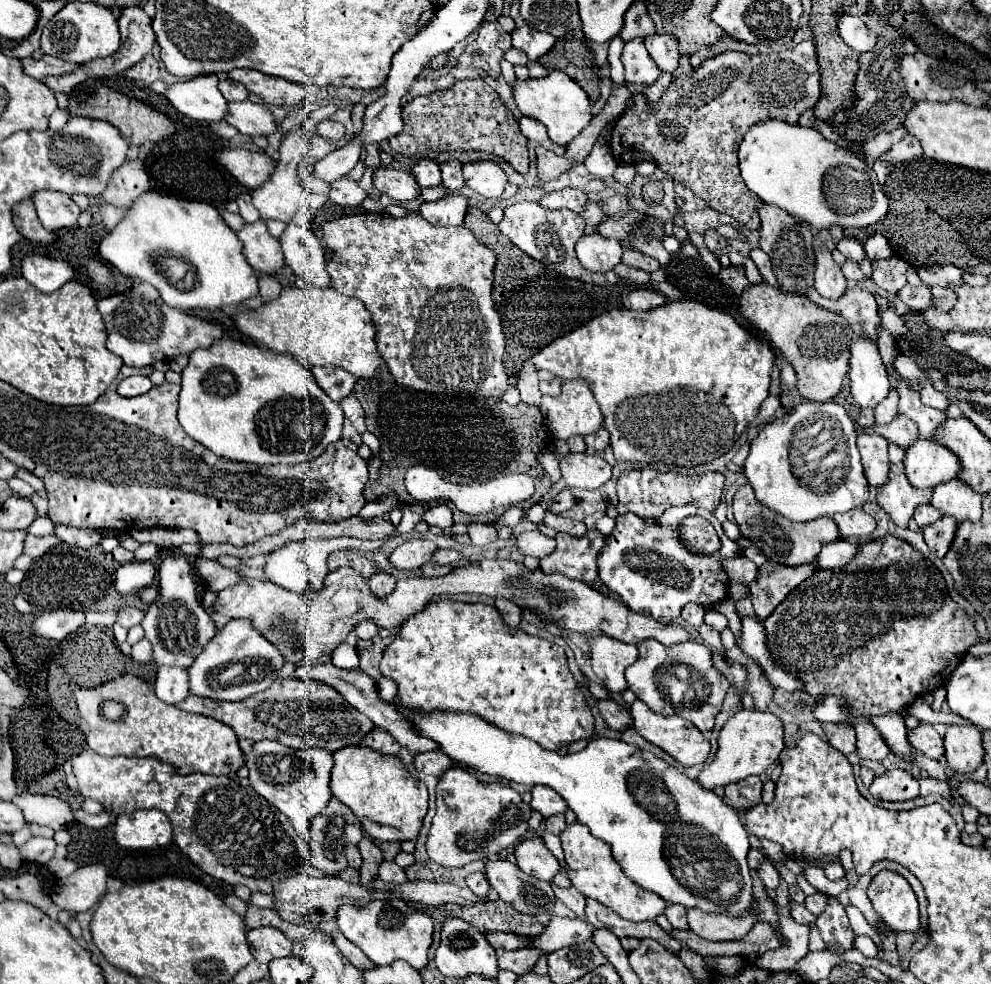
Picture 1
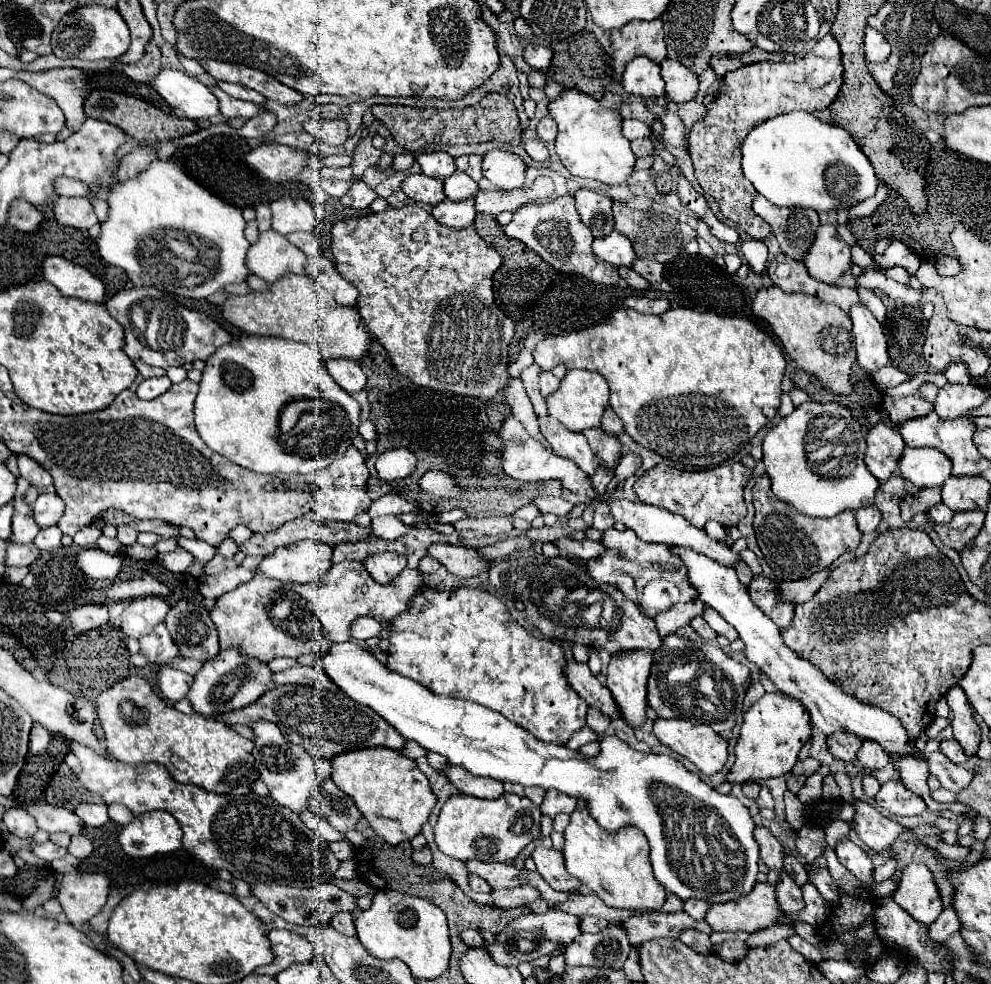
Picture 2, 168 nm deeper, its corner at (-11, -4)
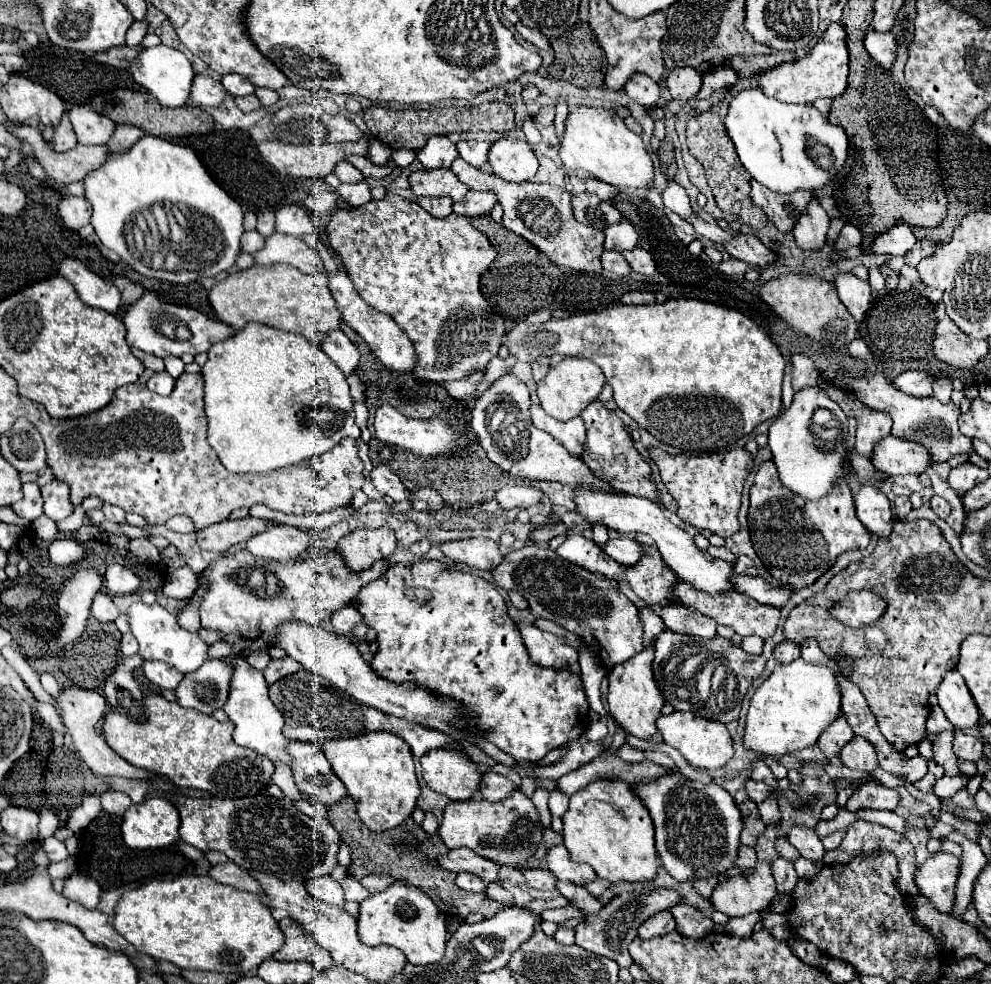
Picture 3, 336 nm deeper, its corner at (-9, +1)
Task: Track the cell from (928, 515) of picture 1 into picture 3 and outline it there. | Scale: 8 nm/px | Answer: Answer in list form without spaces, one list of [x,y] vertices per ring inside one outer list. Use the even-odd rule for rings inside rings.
[[[935,495],[933,499],[931,499],[931,509],[935,511],[935,515],[939,515],[941,519],[947,519],[949,517],[949,503],[943,499],[943,497],[939,497],[939,495]]]

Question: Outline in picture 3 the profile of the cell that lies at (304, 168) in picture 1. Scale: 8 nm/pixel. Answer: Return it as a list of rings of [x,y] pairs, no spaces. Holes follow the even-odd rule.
[[[341,163],[341,165],[337,165],[335,175],[337,175],[339,181],[343,181],[343,183],[359,183],[359,181],[365,179],[363,173],[361,173],[359,169],[355,169],[351,163]]]

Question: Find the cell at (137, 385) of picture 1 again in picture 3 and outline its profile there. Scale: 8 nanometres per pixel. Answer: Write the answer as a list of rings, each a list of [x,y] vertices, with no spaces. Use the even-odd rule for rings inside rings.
[[[167,371],[155,373],[155,375],[147,381],[147,387],[149,387],[151,391],[159,393],[159,395],[169,395],[169,393],[173,391],[173,387],[175,387],[175,379],[173,379]]]

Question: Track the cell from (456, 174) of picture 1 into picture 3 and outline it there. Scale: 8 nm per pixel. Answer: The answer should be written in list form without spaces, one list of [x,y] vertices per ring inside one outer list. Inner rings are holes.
[[[459,141],[457,149],[459,149],[459,155],[469,165],[483,167],[487,161],[487,153],[489,153],[491,145],[493,145],[493,141]]]

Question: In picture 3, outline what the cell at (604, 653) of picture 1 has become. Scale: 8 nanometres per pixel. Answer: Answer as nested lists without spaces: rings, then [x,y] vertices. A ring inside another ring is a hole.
[[[643,649],[641,653],[633,655],[625,665],[617,665],[609,673],[609,711],[623,725],[625,731],[639,739],[649,739],[657,733],[655,721],[661,715],[665,705],[665,697],[661,695],[655,679],[653,679],[653,649]]]

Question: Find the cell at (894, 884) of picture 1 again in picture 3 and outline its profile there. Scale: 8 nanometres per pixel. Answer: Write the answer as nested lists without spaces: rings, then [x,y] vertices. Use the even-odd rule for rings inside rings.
[[[933,853],[915,875],[915,883],[921,895],[929,897],[933,905],[943,911],[951,913],[955,905],[955,885],[959,877],[961,859],[953,853]]]

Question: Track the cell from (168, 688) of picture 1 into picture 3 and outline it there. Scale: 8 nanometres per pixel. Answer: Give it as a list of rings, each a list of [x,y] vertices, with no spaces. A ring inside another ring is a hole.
[[[145,661],[143,673],[159,689],[175,689],[183,677],[181,673],[177,673],[177,669],[173,669],[171,665],[165,665],[163,661]]]

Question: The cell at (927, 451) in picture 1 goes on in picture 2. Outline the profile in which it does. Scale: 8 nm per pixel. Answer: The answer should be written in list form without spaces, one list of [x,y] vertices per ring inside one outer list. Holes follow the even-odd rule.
[[[907,448],[899,462],[899,472],[917,488],[943,486],[951,474],[951,460],[935,448]]]

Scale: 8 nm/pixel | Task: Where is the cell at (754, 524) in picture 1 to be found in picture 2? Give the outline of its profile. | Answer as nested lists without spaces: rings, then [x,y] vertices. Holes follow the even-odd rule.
[[[767,474],[759,476],[753,486],[753,506],[755,506],[755,534],[759,548],[779,580],[799,580],[827,568],[843,552],[855,550],[861,540],[861,532],[855,526],[853,512],[843,512],[835,518],[807,518],[795,512],[793,506],[779,502],[771,494],[771,482]]]

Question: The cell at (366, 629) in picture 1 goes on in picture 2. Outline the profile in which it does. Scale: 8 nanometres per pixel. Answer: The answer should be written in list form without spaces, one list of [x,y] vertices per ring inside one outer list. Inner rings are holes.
[[[357,618],[351,626],[351,634],[357,640],[369,640],[369,638],[377,638],[381,632],[381,622],[377,622],[375,618]]]

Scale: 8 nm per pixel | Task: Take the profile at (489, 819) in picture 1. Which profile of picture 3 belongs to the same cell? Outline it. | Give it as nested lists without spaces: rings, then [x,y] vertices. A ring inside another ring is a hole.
[[[521,791],[499,803],[455,801],[445,807],[437,833],[449,849],[469,847],[497,865],[509,865],[515,869],[525,869],[529,857],[533,857],[531,851],[543,841],[543,827],[537,809],[533,801]]]

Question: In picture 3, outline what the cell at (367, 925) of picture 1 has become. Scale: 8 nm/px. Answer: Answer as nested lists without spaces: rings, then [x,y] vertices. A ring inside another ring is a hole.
[[[395,881],[387,891],[367,897],[361,903],[357,925],[359,925],[357,933],[365,945],[397,947],[413,965],[437,963],[445,953],[447,941],[445,915],[425,893],[421,893],[421,889],[415,889],[405,881]]]

